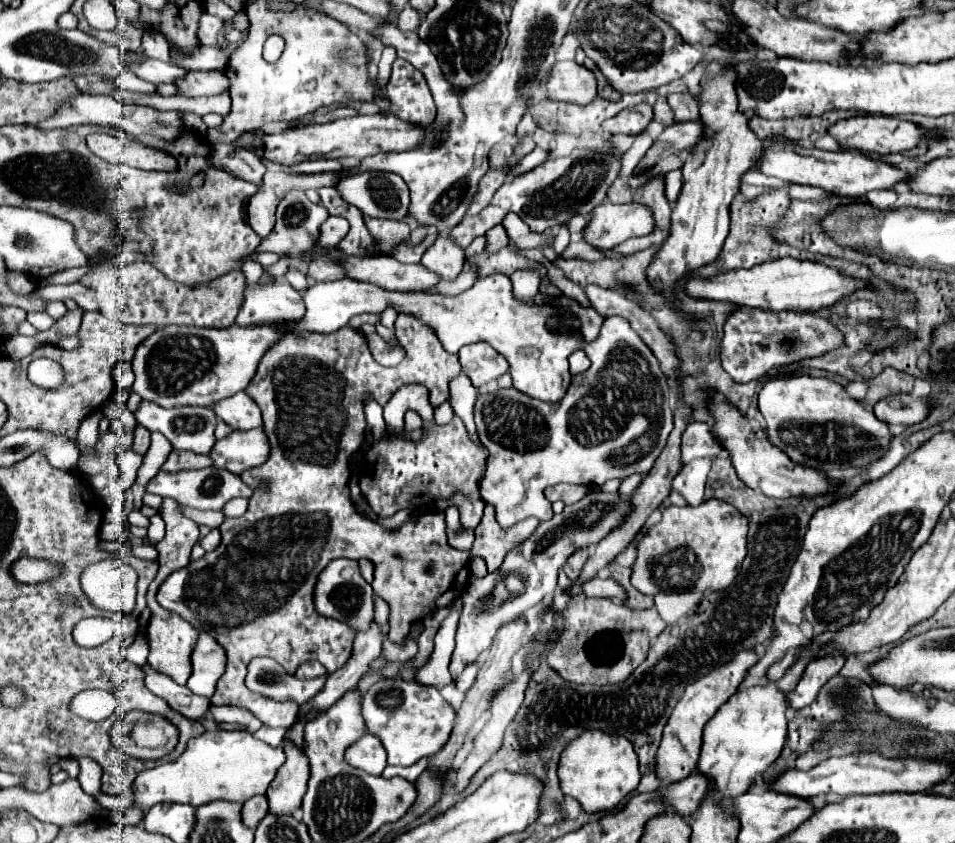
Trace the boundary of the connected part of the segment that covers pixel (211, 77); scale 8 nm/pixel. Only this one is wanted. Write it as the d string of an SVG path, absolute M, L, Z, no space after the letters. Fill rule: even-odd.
M209 70L209 72L187 72L185 78L175 82L183 96L211 96L229 90L229 80L225 70Z

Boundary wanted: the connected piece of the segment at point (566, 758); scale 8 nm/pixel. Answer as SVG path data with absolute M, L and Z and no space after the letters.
M585 730L561 752L559 782L563 794L575 798L587 814L611 812L641 782L639 760L633 744L623 736L611 736L601 730Z

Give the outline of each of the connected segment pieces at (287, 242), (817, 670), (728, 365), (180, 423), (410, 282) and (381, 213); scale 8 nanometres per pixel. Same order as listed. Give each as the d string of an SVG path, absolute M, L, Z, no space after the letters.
M291 190L285 194L283 202L279 202L277 206L277 222L275 222L275 228L273 232L261 242L261 246L257 248L259 250L269 250L269 252L277 252L277 254L289 254L293 258L299 258L299 254L307 248L313 246L317 234L319 234L319 226L325 222L325 218L329 216L329 212L323 208L323 206L317 206L317 204L311 204L309 198L305 196L303 190Z
M831 654L831 656L809 662L803 676L799 678L795 690L791 690L791 694L787 696L789 710L797 712L797 710L809 706L815 700L819 688L843 668L843 662L845 662L843 654Z
M733 310L723 324L721 364L723 370L741 384L759 380L771 368L823 356L845 344L845 336L827 318L811 312L767 312L767 310Z
M141 402L139 410L135 412L137 424L145 426L147 430L161 432L175 450L191 450L195 454L211 454L215 446L213 436L213 410L211 408L199 408L199 406L187 406L187 408L173 408L165 410L153 402Z
M391 256L345 258L343 266L353 280L373 282L385 290L431 290L439 284L439 276L431 274L423 264L401 264Z
M365 172L365 174L357 174L357 176L349 176L343 178L337 186L339 194L343 196L343 200L353 206L357 206L363 214L371 216L371 218L395 218L395 220L403 220L407 216L409 210L409 188L405 184L403 178L399 178L399 174L395 172Z

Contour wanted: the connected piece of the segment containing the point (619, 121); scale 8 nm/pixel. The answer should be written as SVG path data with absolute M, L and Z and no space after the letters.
M647 102L639 104L637 108L621 110L617 116L605 122L605 130L611 134L639 134L647 128L653 120L653 110Z

